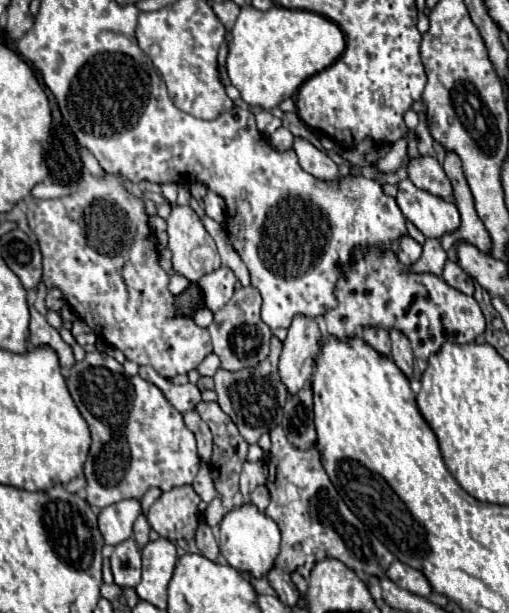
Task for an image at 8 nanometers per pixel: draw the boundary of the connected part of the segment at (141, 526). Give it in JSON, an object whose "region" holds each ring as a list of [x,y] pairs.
{"region":[[[145,518],[135,522],[135,536],[137,536],[139,548],[141,548],[143,544],[147,544],[147,540],[149,540],[149,522],[147,522]]]}

